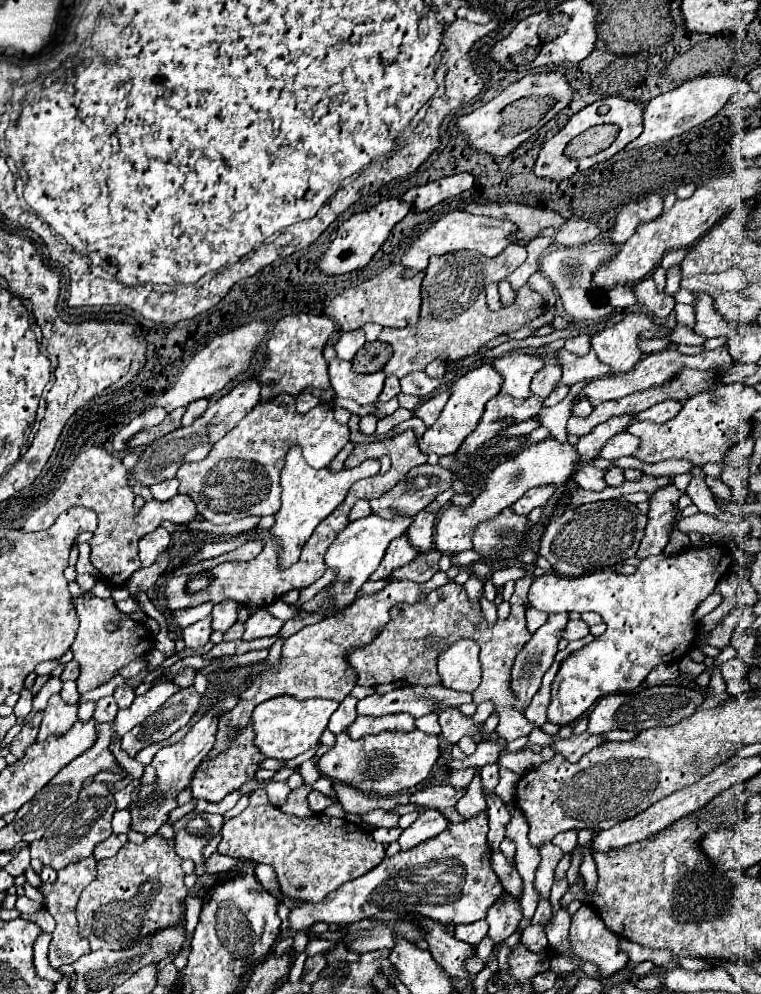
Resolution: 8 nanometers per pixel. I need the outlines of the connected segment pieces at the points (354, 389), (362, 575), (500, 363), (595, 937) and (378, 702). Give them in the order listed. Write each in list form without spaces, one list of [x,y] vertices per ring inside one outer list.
[[[334,358],[330,362],[330,382],[332,388],[336,390],[338,398],[352,398],[360,406],[374,404],[378,402],[378,396],[384,386],[384,372],[374,372],[374,374],[356,374],[350,368],[350,362],[344,362],[340,358]]]
[[[372,512],[370,516],[366,518],[360,518],[360,520],[354,520],[350,522],[340,534],[338,538],[334,540],[334,544],[328,548],[326,552],[326,566],[334,568],[338,574],[336,578],[332,580],[332,584],[336,586],[336,604],[328,606],[328,608],[342,608],[342,606],[348,606],[354,602],[356,598],[356,592],[360,590],[360,586],[370,578],[370,574],[378,568],[388,544],[402,536],[408,526],[410,526],[410,520],[414,520],[414,516],[406,516],[406,514],[400,514],[400,512],[394,512],[394,518],[386,520],[382,516],[378,516],[376,512]]]
[[[512,352],[492,360],[492,368],[502,376],[502,388],[498,394],[508,394],[514,398],[530,396],[530,380],[544,366],[538,356],[524,352]]]
[[[584,906],[572,916],[570,926],[570,944],[574,954],[582,960],[590,960],[598,966],[598,974],[608,978],[622,970],[628,962],[628,956],[618,948],[618,934],[610,932],[596,910]]]
[[[442,685],[408,686],[396,688],[388,694],[372,694],[358,702],[358,714],[382,716],[394,712],[408,712],[414,718],[434,712],[434,704],[442,704],[442,708],[454,708],[458,704],[471,703],[472,695],[458,692]]]

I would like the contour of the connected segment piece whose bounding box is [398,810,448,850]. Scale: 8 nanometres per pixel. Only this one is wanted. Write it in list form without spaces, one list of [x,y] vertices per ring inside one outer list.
[[[426,810],[426,812],[420,812],[418,820],[402,830],[400,838],[398,838],[398,844],[400,844],[400,850],[410,850],[414,846],[418,846],[420,842],[426,842],[430,838],[434,838],[436,834],[440,834],[444,828],[448,826],[448,818],[444,814],[440,814],[438,810]]]

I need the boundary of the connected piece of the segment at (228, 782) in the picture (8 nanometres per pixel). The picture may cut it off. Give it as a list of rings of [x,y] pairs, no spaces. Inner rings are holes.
[[[248,726],[248,728],[238,732],[238,736],[232,740],[232,744],[226,752],[222,752],[220,756],[200,764],[198,774],[194,776],[194,780],[190,784],[192,796],[194,798],[204,798],[208,802],[220,802],[226,794],[240,788],[244,782],[252,780],[254,772],[258,770],[258,764],[264,760],[264,756],[258,752],[258,748],[254,748],[252,740],[254,740],[254,730],[252,730],[252,726]]]

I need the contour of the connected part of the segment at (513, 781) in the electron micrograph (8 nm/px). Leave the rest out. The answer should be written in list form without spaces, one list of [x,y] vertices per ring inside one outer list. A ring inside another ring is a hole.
[[[501,767],[504,779],[499,779],[499,783],[495,788],[495,793],[506,802],[513,801],[516,793],[516,785],[520,777],[507,768]]]

